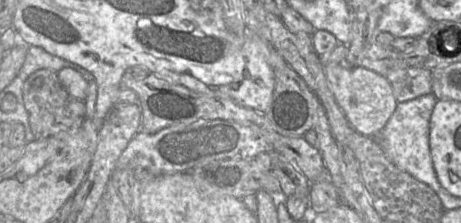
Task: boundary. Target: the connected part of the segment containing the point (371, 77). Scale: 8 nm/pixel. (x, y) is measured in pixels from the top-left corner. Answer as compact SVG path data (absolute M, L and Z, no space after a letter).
M324 63L324 72L334 98L351 127L367 137L378 136L398 104L385 76L362 66L343 63Z

